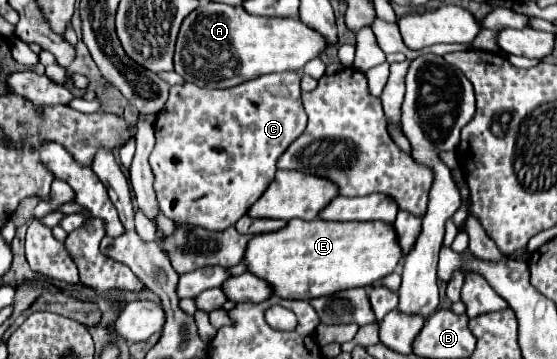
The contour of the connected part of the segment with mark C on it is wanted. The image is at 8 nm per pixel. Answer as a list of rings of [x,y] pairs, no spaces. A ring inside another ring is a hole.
[[[277,72],[225,90],[199,88],[195,84],[171,86],[167,106],[155,122],[157,144],[149,156],[155,174],[155,192],[161,212],[177,226],[227,230],[247,214],[275,178],[277,158],[303,134],[307,114],[301,104],[299,72]]]

